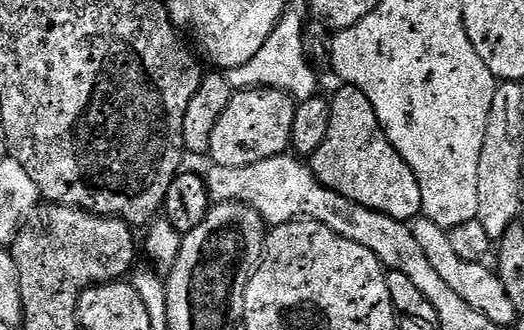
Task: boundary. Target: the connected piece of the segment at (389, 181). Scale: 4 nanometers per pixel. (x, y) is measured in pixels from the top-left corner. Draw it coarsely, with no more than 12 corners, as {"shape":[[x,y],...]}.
{"shape":[[341,85],[311,169],[399,222],[422,214],[414,172],[368,97]]}

